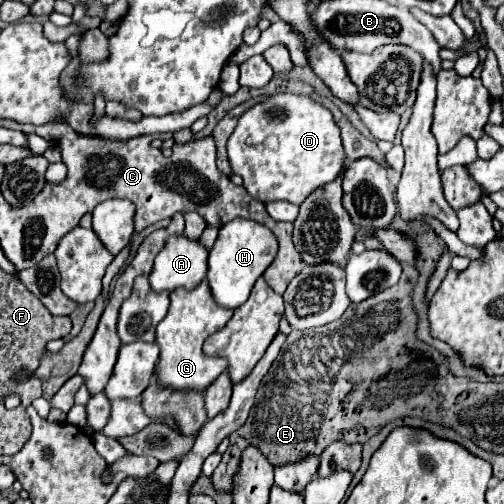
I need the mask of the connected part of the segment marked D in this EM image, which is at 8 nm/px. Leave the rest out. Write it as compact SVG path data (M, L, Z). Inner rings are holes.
M274 94L266 100L248 108L236 124L228 140L228 158L234 174L242 176L248 194L260 202L288 200L292 204L302 204L316 188L336 180L346 168L346 154L340 140L340 128L336 126L332 112L318 100L302 94Z

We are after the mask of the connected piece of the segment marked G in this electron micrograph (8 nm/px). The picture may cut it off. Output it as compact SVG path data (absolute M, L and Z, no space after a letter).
M202 280L202 284L198 284L192 290L186 288L172 290L168 314L156 328L156 344L160 346L160 360L156 364L154 378L160 384L170 386L178 392L190 392L190 390L204 392L226 370L228 362L224 362L224 358L206 356L202 352L202 344L210 334L224 328L232 318L232 314L234 314L232 310L220 308L214 302L208 280Z

